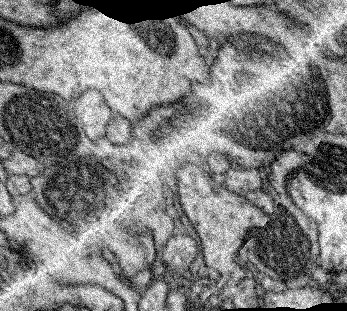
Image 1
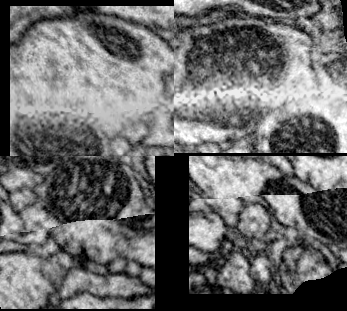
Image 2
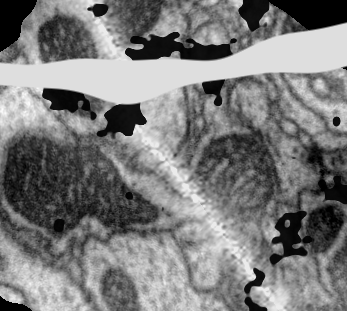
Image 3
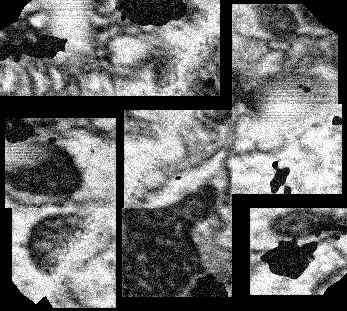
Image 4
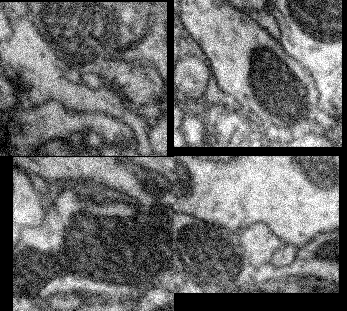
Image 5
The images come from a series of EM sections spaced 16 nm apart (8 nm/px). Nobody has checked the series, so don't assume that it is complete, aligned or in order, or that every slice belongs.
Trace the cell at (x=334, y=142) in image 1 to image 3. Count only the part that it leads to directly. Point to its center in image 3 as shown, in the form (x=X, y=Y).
(x=64, y=26)

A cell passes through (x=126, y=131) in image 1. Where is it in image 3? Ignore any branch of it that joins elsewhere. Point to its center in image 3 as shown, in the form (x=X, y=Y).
(x=192, y=231)

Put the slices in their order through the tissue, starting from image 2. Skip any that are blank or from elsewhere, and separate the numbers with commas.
2, 4, 3, 5, 1

